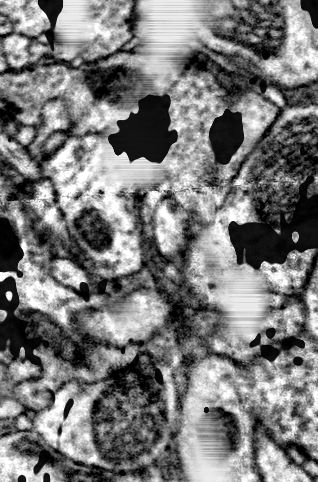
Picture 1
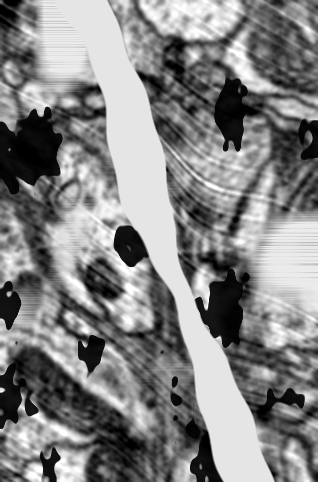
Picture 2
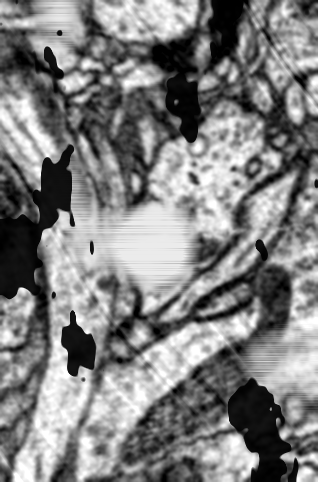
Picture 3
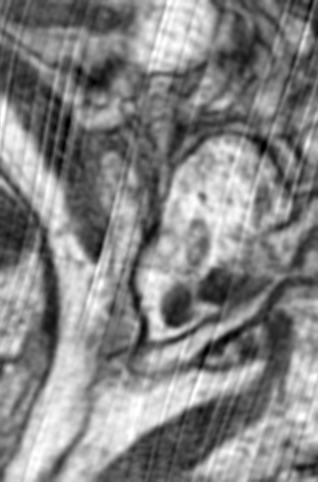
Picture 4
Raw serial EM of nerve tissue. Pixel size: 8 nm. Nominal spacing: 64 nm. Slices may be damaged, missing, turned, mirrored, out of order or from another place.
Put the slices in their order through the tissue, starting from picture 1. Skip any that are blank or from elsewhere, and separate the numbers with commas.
1, 2, 3, 4

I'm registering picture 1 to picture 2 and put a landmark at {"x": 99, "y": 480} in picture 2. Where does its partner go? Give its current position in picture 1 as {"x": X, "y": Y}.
{"x": 110, "y": 428}

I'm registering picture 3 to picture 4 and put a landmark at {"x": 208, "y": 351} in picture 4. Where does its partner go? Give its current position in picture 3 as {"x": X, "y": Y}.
{"x": 203, "y": 305}

